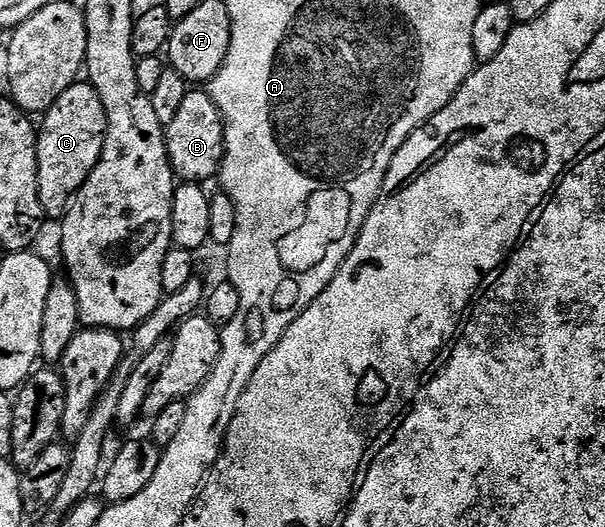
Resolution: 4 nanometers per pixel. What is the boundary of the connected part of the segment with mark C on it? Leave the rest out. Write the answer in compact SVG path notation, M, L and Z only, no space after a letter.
M76 82L53 102L37 128L37 186L44 217L66 216L79 187L87 181L97 166L105 146L107 115L97 90L89 82Z

